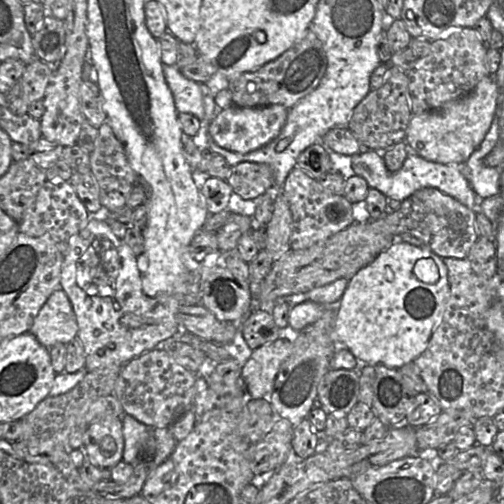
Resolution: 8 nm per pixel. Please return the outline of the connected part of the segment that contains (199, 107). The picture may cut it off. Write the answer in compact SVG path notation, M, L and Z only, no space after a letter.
M163 65L163 74L177 112L189 113L203 120L205 112L200 84L186 78L175 65Z

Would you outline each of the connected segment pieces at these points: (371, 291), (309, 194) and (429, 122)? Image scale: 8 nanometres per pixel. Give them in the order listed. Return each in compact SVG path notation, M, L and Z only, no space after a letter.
M394 241L348 280L338 302L331 338L339 347L347 348L361 364L384 364L398 369L413 362L427 348L432 333L442 321L449 294L447 268L442 258L427 246Z
M293 168L283 184L291 217L290 250L309 248L348 227L354 222L353 204L344 195L325 190L318 180L309 177L300 168Z
M488 75L470 93L445 103L439 109L413 114L405 137L410 152L436 163L465 164L491 126L498 96L496 81L492 75Z

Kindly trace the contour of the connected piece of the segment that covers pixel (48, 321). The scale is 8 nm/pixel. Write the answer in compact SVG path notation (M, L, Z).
M61 287L42 306L29 332L48 349L58 343L68 344L77 337L76 314L69 297Z

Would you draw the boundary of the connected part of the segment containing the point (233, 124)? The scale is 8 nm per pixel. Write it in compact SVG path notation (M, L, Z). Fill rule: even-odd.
M279 104L254 108L231 105L217 111L210 122L208 132L220 147L245 154L257 150L274 140L286 123L287 114L288 109Z

